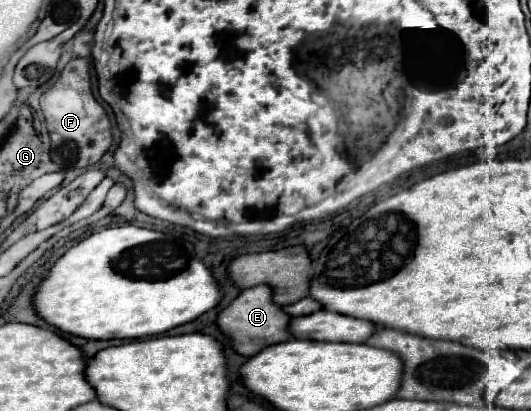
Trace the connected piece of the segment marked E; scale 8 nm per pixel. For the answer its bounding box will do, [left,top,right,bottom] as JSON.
[217,284,293,356]

